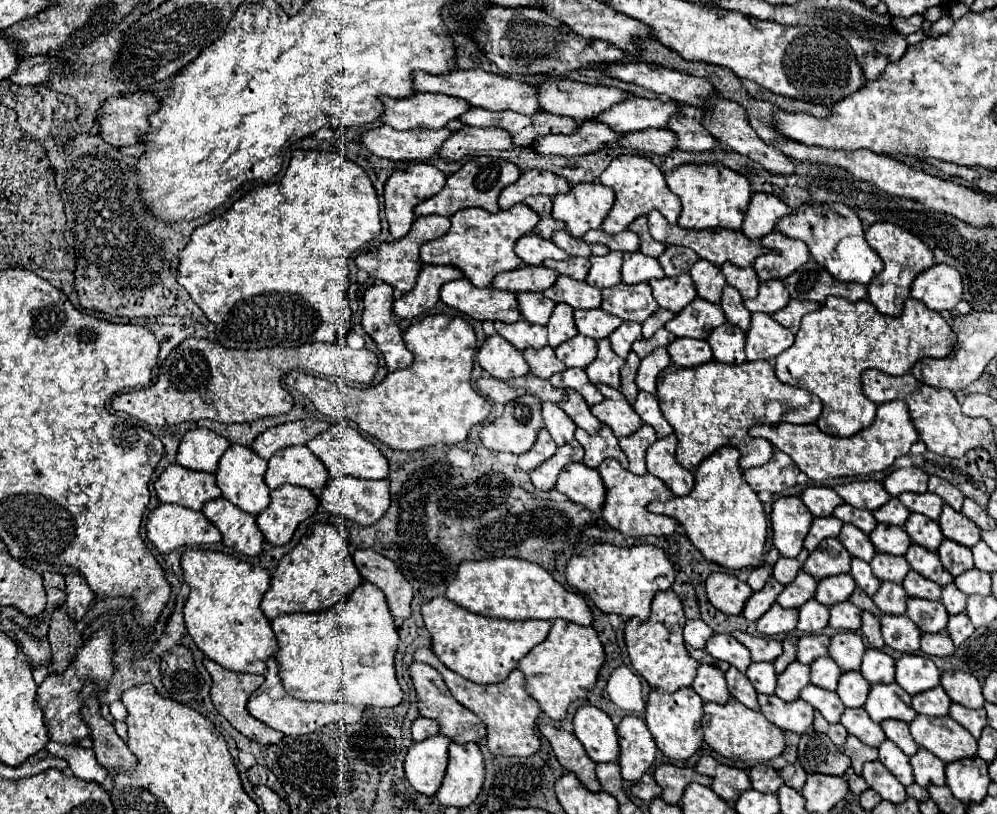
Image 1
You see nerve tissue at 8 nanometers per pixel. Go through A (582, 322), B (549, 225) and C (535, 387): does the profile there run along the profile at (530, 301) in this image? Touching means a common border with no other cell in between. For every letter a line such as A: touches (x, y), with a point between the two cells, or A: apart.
A: apart
B: apart
C: apart

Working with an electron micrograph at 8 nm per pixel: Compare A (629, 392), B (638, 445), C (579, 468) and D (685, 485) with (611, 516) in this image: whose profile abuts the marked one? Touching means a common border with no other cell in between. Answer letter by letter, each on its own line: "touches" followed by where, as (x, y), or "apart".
A: apart
B: touches (635, 473)
C: touches (603, 486)
D: touches (662, 481)

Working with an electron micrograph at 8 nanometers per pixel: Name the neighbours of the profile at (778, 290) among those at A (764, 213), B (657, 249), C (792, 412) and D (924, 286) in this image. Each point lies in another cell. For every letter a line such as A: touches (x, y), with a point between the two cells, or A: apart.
A: apart
B: apart
C: apart
D: apart

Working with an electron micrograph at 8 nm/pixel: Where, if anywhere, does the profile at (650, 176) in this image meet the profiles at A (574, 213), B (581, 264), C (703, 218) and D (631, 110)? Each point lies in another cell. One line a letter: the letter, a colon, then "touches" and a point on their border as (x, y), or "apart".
A: touches (613, 200)
B: apart
C: touches (674, 195)
D: apart

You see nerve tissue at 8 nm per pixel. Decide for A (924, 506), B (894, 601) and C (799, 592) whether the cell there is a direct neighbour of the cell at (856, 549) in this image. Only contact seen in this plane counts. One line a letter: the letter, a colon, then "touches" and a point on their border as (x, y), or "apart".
A: apart
B: apart
C: apart

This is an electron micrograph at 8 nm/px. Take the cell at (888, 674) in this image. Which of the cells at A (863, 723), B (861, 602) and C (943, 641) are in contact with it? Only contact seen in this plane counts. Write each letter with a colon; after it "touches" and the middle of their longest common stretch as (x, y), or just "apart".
A: apart
B: apart
C: apart

